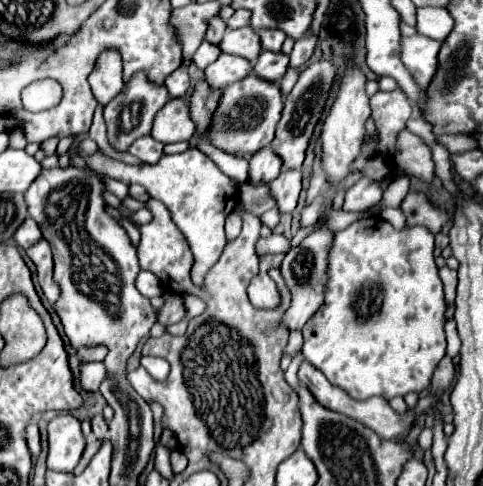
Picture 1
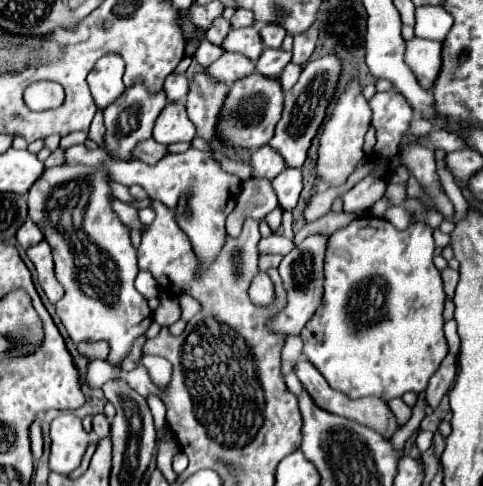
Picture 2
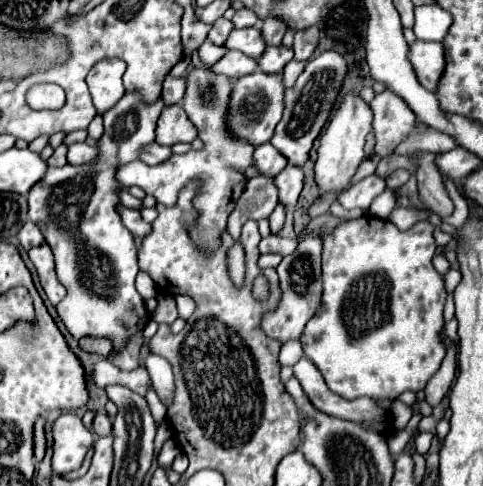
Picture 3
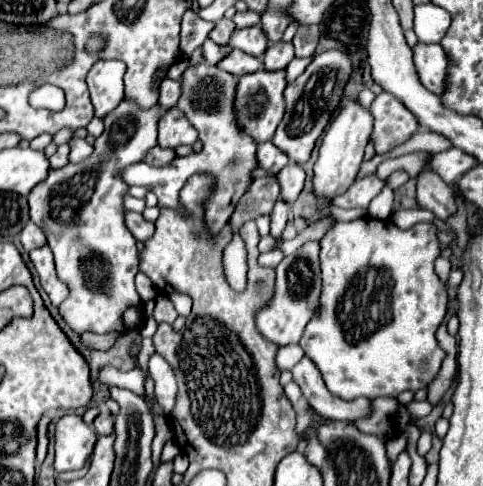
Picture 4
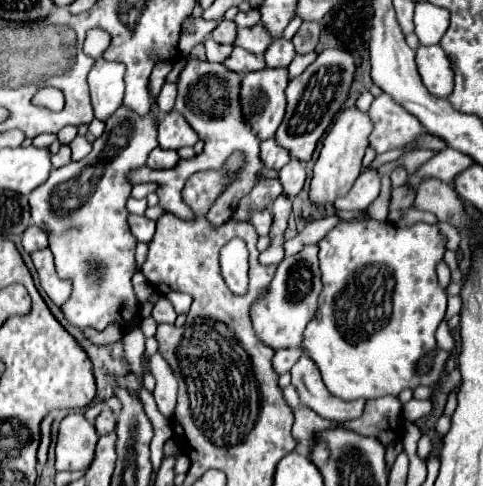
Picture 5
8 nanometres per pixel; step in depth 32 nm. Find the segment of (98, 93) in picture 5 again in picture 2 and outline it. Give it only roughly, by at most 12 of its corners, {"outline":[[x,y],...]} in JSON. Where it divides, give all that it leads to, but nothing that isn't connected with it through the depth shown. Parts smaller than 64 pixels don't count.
{"outline":[[102,56],[88,74],[98,110],[126,90],[124,60]]}

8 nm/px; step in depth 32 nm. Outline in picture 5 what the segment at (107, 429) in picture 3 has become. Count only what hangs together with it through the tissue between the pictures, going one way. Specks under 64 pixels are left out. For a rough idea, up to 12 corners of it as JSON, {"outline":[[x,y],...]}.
{"outline":[[108,406],[94,420],[98,434],[116,430],[116,416]]}

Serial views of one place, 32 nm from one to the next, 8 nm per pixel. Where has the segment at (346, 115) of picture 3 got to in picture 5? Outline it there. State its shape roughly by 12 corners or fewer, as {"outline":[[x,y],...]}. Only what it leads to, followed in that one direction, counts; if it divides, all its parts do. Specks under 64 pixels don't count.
{"outline":[[344,108],[324,136],[308,198],[332,206],[362,172],[372,124]]}

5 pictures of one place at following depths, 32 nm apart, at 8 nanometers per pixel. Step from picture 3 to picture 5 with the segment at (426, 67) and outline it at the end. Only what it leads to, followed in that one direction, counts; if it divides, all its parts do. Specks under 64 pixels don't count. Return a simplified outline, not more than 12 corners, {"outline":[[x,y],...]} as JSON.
{"outline":[[420,46],[416,64],[432,96],[452,94],[452,64],[440,46]]}

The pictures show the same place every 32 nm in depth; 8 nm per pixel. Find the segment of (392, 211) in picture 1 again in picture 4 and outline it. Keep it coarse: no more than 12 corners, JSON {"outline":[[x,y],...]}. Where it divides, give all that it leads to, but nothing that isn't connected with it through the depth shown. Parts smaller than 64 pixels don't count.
{"outline":[[399,209],[392,222],[408,229],[419,221],[432,223],[434,214],[424,209]]}

